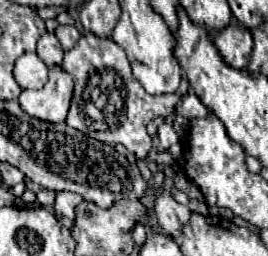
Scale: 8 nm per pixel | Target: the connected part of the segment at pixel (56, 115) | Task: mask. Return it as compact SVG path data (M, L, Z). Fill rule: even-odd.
M53 68L49 70L49 82L41 88L41 90L33 90L33 94L25 94L25 90L19 96L19 104L23 108L23 112L27 112L33 118L45 120L45 122L53 122L59 124L67 118L67 110L69 110L69 102L71 102L71 94L73 94L73 76L63 72L63 68Z

